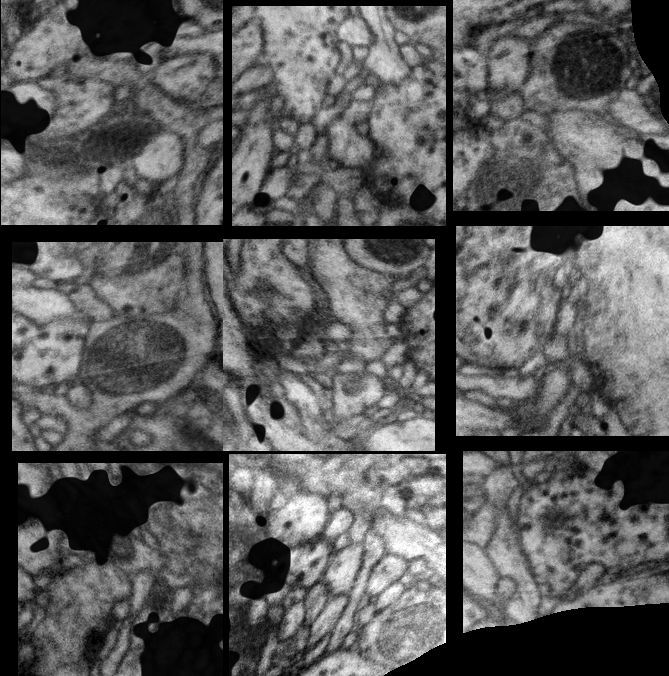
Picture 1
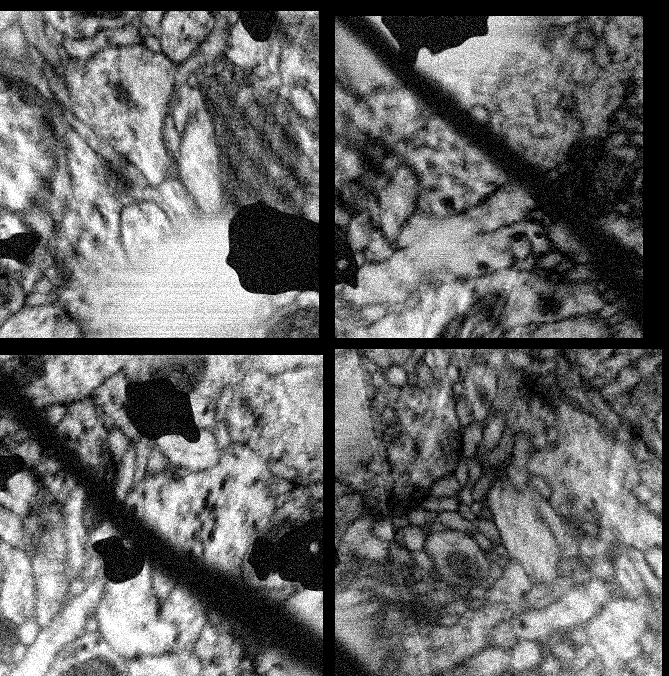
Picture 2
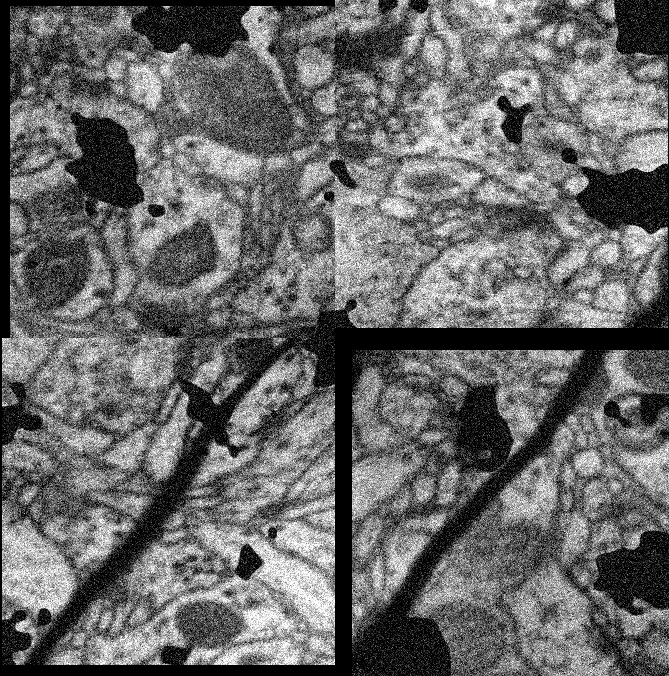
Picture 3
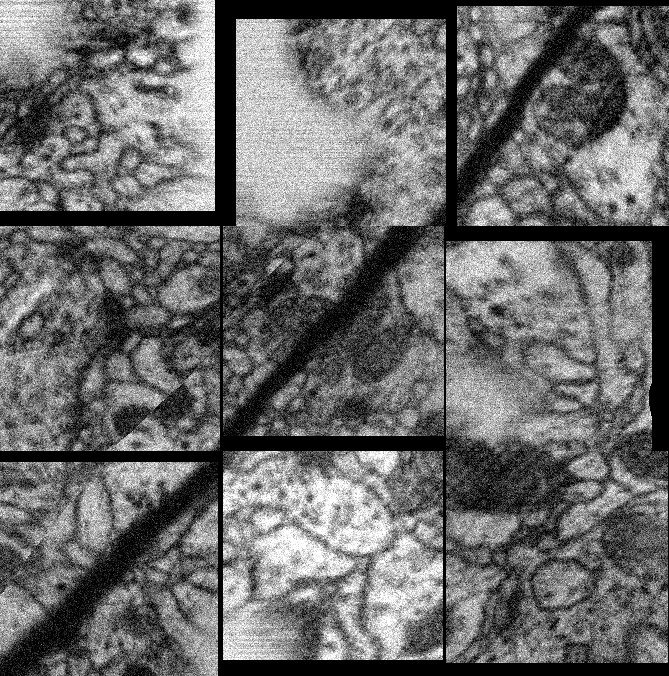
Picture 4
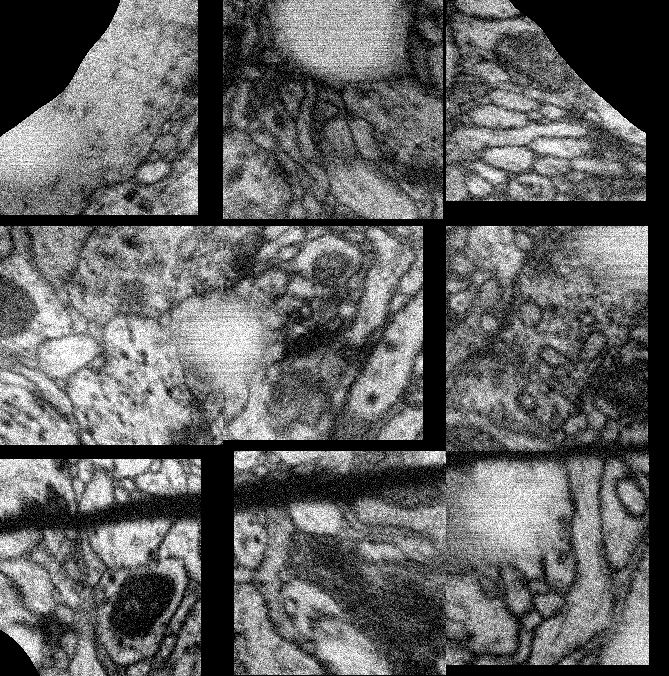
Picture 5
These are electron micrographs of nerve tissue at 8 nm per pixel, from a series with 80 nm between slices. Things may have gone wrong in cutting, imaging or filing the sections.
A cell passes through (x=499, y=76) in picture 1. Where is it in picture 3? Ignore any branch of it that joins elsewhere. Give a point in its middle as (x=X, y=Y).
(x=162, y=463)

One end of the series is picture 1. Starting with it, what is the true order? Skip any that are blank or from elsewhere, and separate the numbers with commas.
1, 5, 2, 4, 3

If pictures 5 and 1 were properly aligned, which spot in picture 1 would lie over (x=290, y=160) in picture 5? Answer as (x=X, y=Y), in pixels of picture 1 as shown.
(x=497, y=379)

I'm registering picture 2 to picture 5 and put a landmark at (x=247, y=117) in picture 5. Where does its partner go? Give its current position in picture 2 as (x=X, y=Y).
(x=462, y=377)

